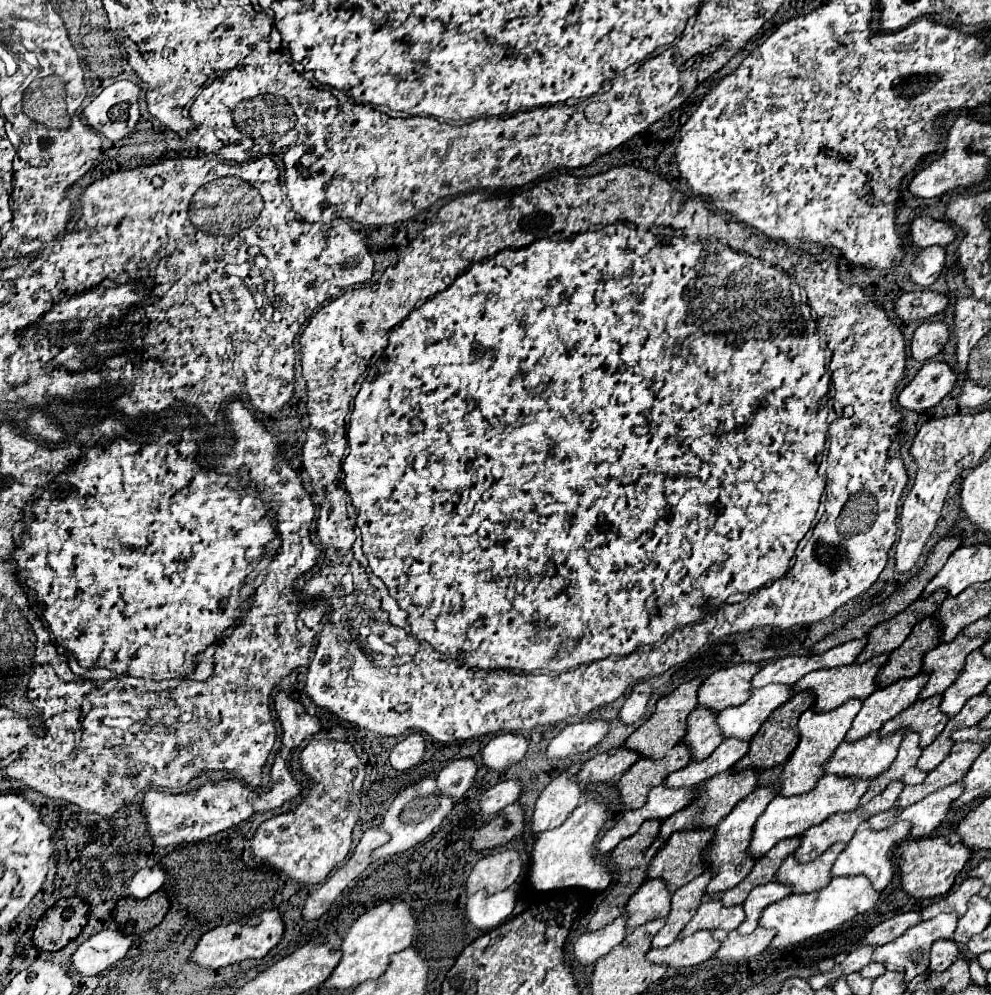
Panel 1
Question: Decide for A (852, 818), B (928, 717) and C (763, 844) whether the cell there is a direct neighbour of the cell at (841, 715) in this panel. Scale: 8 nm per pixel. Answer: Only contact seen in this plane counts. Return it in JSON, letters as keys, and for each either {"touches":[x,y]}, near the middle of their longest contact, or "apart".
{"A":"apart","B":"apart","C":{"touches":[802,793]}}

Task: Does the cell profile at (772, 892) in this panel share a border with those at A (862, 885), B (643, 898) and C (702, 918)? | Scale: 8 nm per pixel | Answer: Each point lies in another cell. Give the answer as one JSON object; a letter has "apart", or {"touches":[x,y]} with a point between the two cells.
{"A":{"touches":[769,905]},"B":"apart","C":{"touches":[744,918]}}

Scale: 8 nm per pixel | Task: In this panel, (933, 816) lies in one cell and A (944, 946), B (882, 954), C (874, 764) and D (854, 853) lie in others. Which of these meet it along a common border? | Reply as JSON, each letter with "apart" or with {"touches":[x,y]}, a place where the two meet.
{"A":"apart","B":"apart","C":"apart","D":{"touches":[909,824]}}

